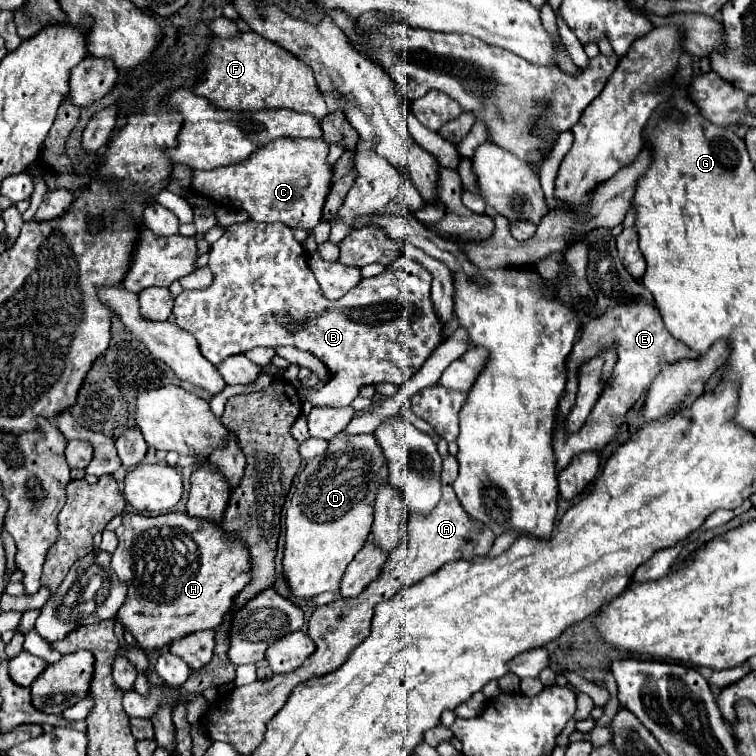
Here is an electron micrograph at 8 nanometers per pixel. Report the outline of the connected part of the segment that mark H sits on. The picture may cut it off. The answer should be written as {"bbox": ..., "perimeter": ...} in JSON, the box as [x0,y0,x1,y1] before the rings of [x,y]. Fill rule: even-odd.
{"bbox":[112,513,252,649],"perimeter":[[[124,513],[124,525],[116,529],[118,547],[112,553],[112,569],[118,579],[128,583],[128,595],[118,611],[118,619],[128,629],[140,649],[160,649],[188,633],[216,629],[224,615],[232,609],[236,593],[240,593],[252,579],[252,565],[248,547],[236,539],[224,539],[224,529],[216,521],[190,517],[188,513],[168,515],[138,515]]]}

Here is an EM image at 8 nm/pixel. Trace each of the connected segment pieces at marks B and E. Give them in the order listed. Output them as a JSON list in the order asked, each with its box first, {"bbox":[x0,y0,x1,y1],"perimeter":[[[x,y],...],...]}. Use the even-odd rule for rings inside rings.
[{"bbox":[174,219,442,407],"perimeter":[[[252,219],[244,221],[244,223],[238,223],[238,225],[232,225],[224,231],[224,235],[210,247],[210,261],[208,261],[208,267],[212,271],[212,285],[206,287],[206,289],[198,289],[198,291],[182,291],[176,299],[174,299],[174,315],[176,315],[176,323],[186,329],[188,333],[192,333],[198,341],[198,347],[200,347],[200,353],[212,363],[212,365],[218,365],[222,359],[230,357],[230,355],[238,355],[238,353],[244,353],[252,347],[280,347],[280,345],[292,345],[300,351],[310,351],[312,355],[316,355],[320,361],[326,363],[328,371],[330,371],[330,381],[326,385],[322,385],[320,389],[308,389],[304,393],[304,387],[300,385],[298,387],[298,393],[302,395],[302,401],[310,403],[312,407],[348,407],[356,397],[358,397],[358,389],[364,387],[364,385],[372,385],[372,383],[382,383],[382,381],[390,381],[390,383],[396,383],[396,385],[402,385],[406,383],[422,365],[424,361],[430,357],[430,353],[440,345],[442,341],[442,325],[438,321],[438,317],[434,315],[434,309],[432,309],[432,301],[430,301],[430,281],[432,281],[432,275],[426,271],[426,267],[422,267],[422,263],[418,263],[416,259],[410,259],[408,255],[400,255],[396,261],[392,261],[386,271],[380,273],[380,281],[370,281],[370,279],[362,279],[354,289],[350,289],[342,299],[338,301],[330,301],[322,295],[320,287],[318,287],[318,281],[314,279],[310,267],[308,267],[308,259],[304,257],[304,249],[302,245],[294,239],[292,235],[292,229],[284,223],[256,223]]]},{"bbox":[554,301,698,471],"perimeter":[[[646,301],[630,303],[626,307],[612,307],[606,309],[598,319],[586,321],[582,327],[580,339],[574,343],[574,349],[570,357],[566,359],[566,391],[558,403],[556,413],[556,429],[554,429],[554,455],[556,455],[556,471],[562,471],[570,459],[582,451],[602,451],[604,445],[614,441],[618,427],[622,425],[628,409],[650,389],[652,381],[660,373],[662,361],[680,361],[680,359],[692,359],[698,357],[694,351],[690,351],[684,343],[674,339],[668,329],[662,323],[662,317],[658,309],[654,309]],[[606,349],[616,349],[618,361],[616,369],[612,371],[610,381],[606,383],[602,395],[598,397],[590,417],[586,419],[584,427],[576,433],[566,433],[564,423],[568,413],[574,407],[574,397],[578,391],[578,367],[582,367],[588,359],[596,357],[598,353]]]}]

